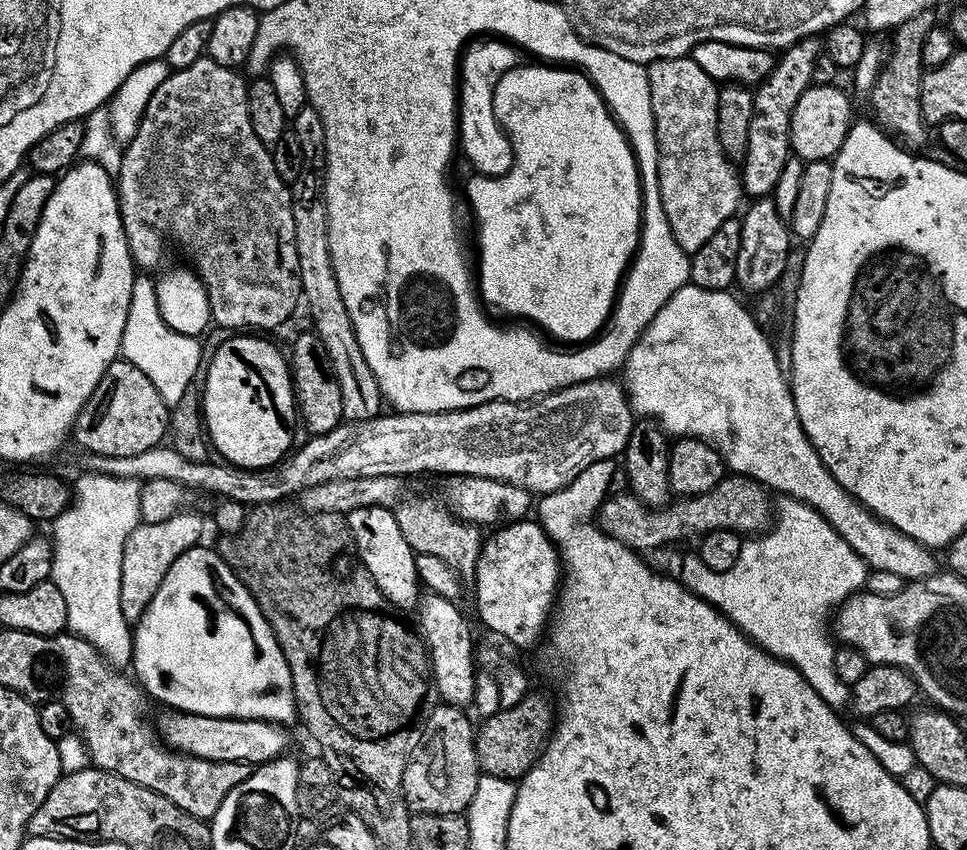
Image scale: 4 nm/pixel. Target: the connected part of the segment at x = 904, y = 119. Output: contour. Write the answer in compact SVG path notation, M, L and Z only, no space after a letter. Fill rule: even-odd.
M923 12L921 16L915 16L901 28L895 29L896 50L894 54L891 53L890 61L880 75L876 89L870 97L870 102L873 102L877 110L880 111L881 118L884 119L883 127L889 133L899 137L901 141L909 140L912 144L926 143L928 131L930 131L930 125L924 119L922 108L922 86L926 75L922 46L928 35L932 33L933 28L937 27L938 20L935 20L934 17L932 12Z

